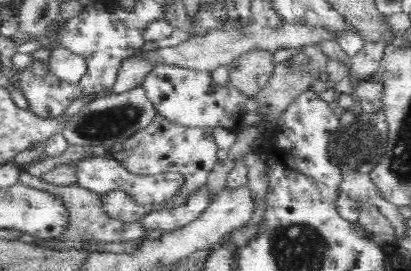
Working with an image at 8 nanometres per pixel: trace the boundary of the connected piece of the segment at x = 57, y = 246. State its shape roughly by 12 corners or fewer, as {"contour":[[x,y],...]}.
{"contour":[[22,172],[19,182],[68,211],[60,236],[35,238],[51,252],[83,252],[143,240],[140,222],[110,220],[100,196]]}

